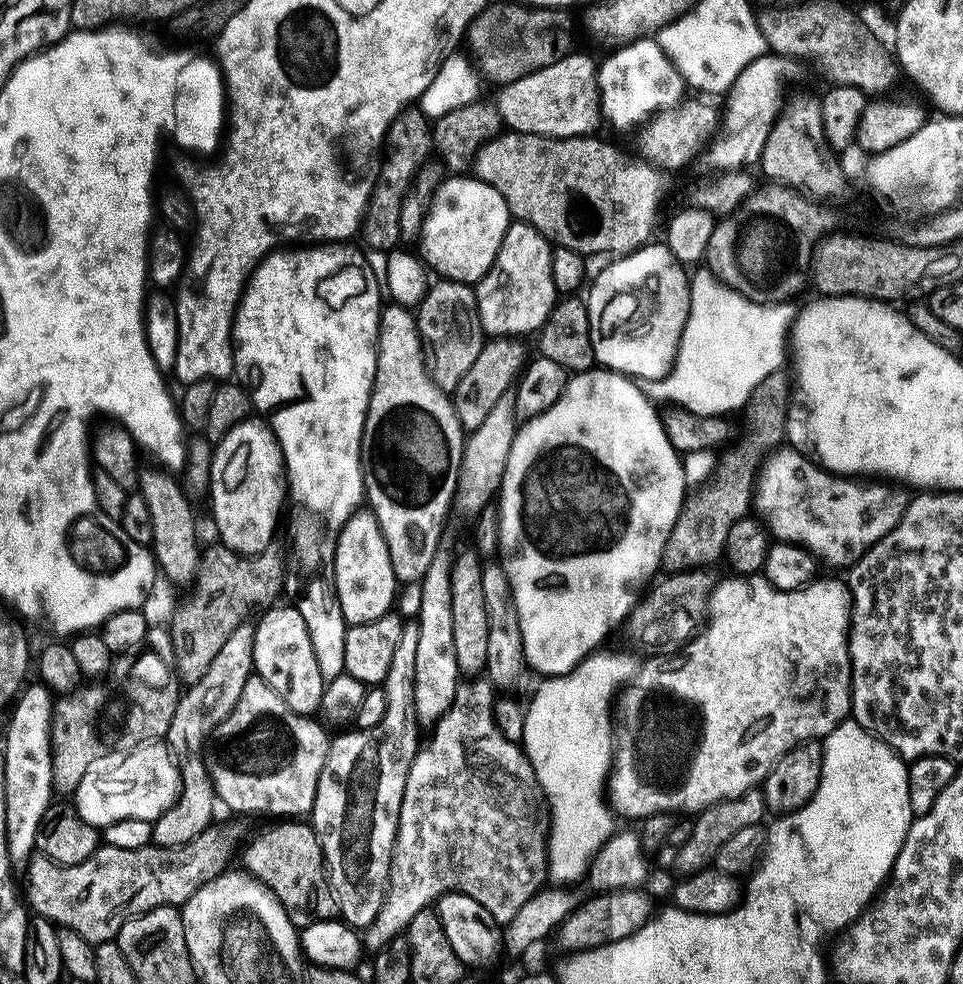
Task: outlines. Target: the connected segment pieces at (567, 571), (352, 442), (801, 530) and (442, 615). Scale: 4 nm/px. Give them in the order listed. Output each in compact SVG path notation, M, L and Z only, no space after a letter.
M611 370L575 373L569 379L558 402L554 402L554 406L550 406L533 420L525 420L519 425L514 442L510 446L510 458L506 462L504 478L498 487L500 510L498 560L512 587L512 603L516 606L516 617L520 623L520 642L524 647L524 663L529 669L533 668L534 671L541 672L541 677L544 678L565 676L585 656L592 655L603 645L600 643L603 642L604 635L615 624L622 623L627 616L629 619L642 593L649 587L653 579L651 576L656 571L661 571L664 547L670 538L676 519L680 516L680 509L686 504L686 499L684 500L686 485L681 453L677 452L676 447L670 442L664 429L661 413L659 411L656 413L655 406L657 405L647 395L644 397L640 393L639 386L641 387L629 377Z
M300 246L295 250L272 252L257 266L256 271L249 278L248 287L244 289L244 297L240 299L240 306L236 309L236 319L232 325L235 379L248 389L255 411L257 413L268 412L266 420L277 442L280 443L280 449L284 455L285 473L289 477L312 476L309 480L298 481L293 488L291 485L291 499L293 496L310 515L321 516L332 534L339 533L346 521L351 519L353 513L361 507L366 496L364 470L360 462L360 443L364 433L368 403L372 397L372 383L376 377L376 350L382 311L382 303L380 304L382 289L378 286L374 274L370 274L367 255L363 251L355 252L354 249L348 247L352 246Z
M791 446L780 447L775 449L777 452L769 460L763 461L754 485L755 511L777 541L800 544L823 563L825 560L826 563L844 570L855 564L868 549L874 547L900 521L901 509L895 508L888 501L888 492L882 485L855 484L852 481L855 479L844 474L833 474L821 468L805 453L798 452Z
M438 558L424 576L420 589L418 650L414 702L417 717L438 718L452 704L462 673L454 654L454 622L450 618L450 564Z

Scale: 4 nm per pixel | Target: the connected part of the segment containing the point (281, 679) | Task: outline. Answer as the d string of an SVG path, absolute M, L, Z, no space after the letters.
M299 607L271 608L261 620L255 621L252 655L255 675L262 677L279 694L282 702L290 706L290 710L312 716L320 707L326 681L322 678L322 670L318 670L318 658L314 658L314 646L310 642L306 622Z

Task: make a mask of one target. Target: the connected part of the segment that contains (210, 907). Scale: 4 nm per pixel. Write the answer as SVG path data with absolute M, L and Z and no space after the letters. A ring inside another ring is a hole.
M222 871L213 880L208 880L203 886L195 889L192 892L193 896L185 904L182 904L184 937L189 946L196 946L196 943L199 945L209 938L215 938L220 928L220 918L222 918L222 914L224 914L224 910L228 906L232 906L232 904L234 906L250 904L250 908L254 908L256 912L260 912L266 918L266 927L272 927L279 935L279 952L301 952L297 925L293 924L288 917L288 912L278 902L276 895L269 891L260 881L253 880L251 876L243 871L240 872ZM264 898L274 899L272 899L272 902L266 902ZM200 912L204 912L204 916Z

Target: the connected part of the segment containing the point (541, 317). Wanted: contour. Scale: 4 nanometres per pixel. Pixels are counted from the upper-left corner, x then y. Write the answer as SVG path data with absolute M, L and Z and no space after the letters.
M509 223L506 234L502 238L502 246L492 263L492 269L475 285L478 314L485 333L489 337L511 336L520 338L525 335L523 332L539 333L558 299L554 278L550 274L552 250L553 245L550 241L532 224Z

